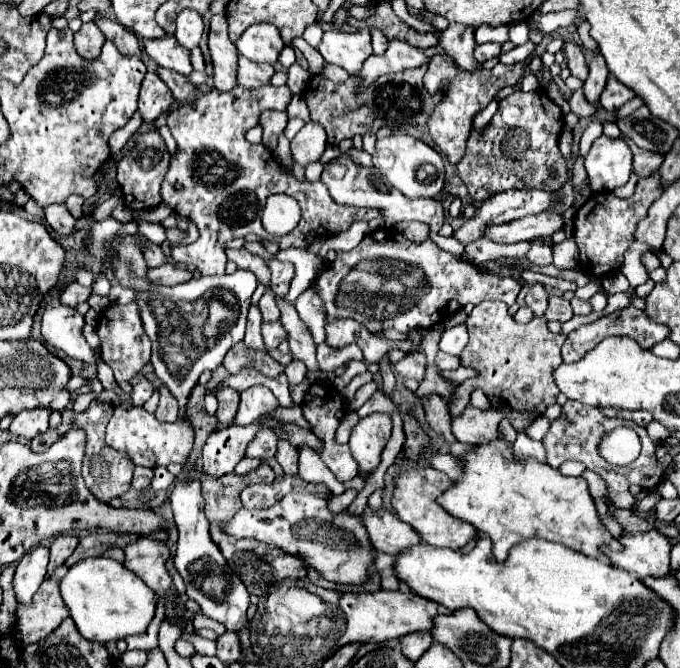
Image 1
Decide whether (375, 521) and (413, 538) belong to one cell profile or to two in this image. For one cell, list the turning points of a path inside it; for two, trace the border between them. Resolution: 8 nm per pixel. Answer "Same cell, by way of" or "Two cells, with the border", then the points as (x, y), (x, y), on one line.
Same cell, by way of (387, 529)

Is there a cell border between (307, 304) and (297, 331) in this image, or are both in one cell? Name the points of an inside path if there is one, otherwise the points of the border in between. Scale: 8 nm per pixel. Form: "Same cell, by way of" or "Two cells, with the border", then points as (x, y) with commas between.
Two cells, with the border (294, 305), (296, 311), (298, 312), (299, 318), (306, 324), (307, 330), (311, 333), (311, 336), (313, 337), (313, 340), (315, 341), (316, 345)

